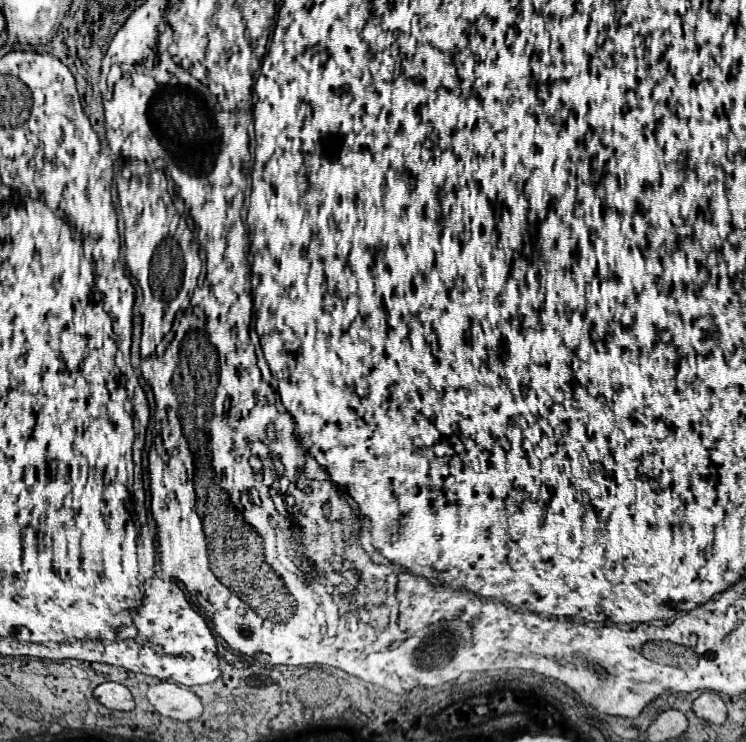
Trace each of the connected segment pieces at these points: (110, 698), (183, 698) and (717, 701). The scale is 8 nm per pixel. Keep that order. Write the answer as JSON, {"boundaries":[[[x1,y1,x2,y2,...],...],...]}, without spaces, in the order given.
{"boundaries":[[[102,683,94,689,96,701,100,701,108,709,118,709,118,711,132,711,134,709,134,697,128,687,120,683]],[[158,683,148,689,148,699,158,713,176,721,194,721,202,713,202,703,190,687]],[[704,691,692,705,694,713,700,717,700,719,706,719,710,723,716,723,716,725,722,725,726,721,726,703,722,701,722,697,718,693,712,693,712,691]]]}

